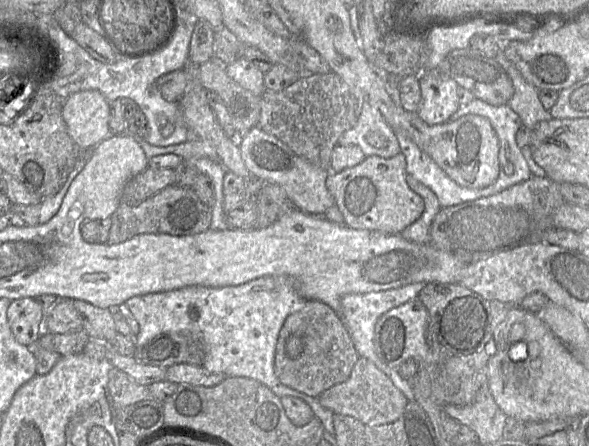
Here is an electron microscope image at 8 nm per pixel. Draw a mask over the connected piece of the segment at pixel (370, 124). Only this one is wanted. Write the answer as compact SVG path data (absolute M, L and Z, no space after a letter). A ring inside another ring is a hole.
M367 100L356 126L344 132L338 145L356 145L366 157L378 156L389 159L400 153L400 145L394 130L387 124L383 115Z

